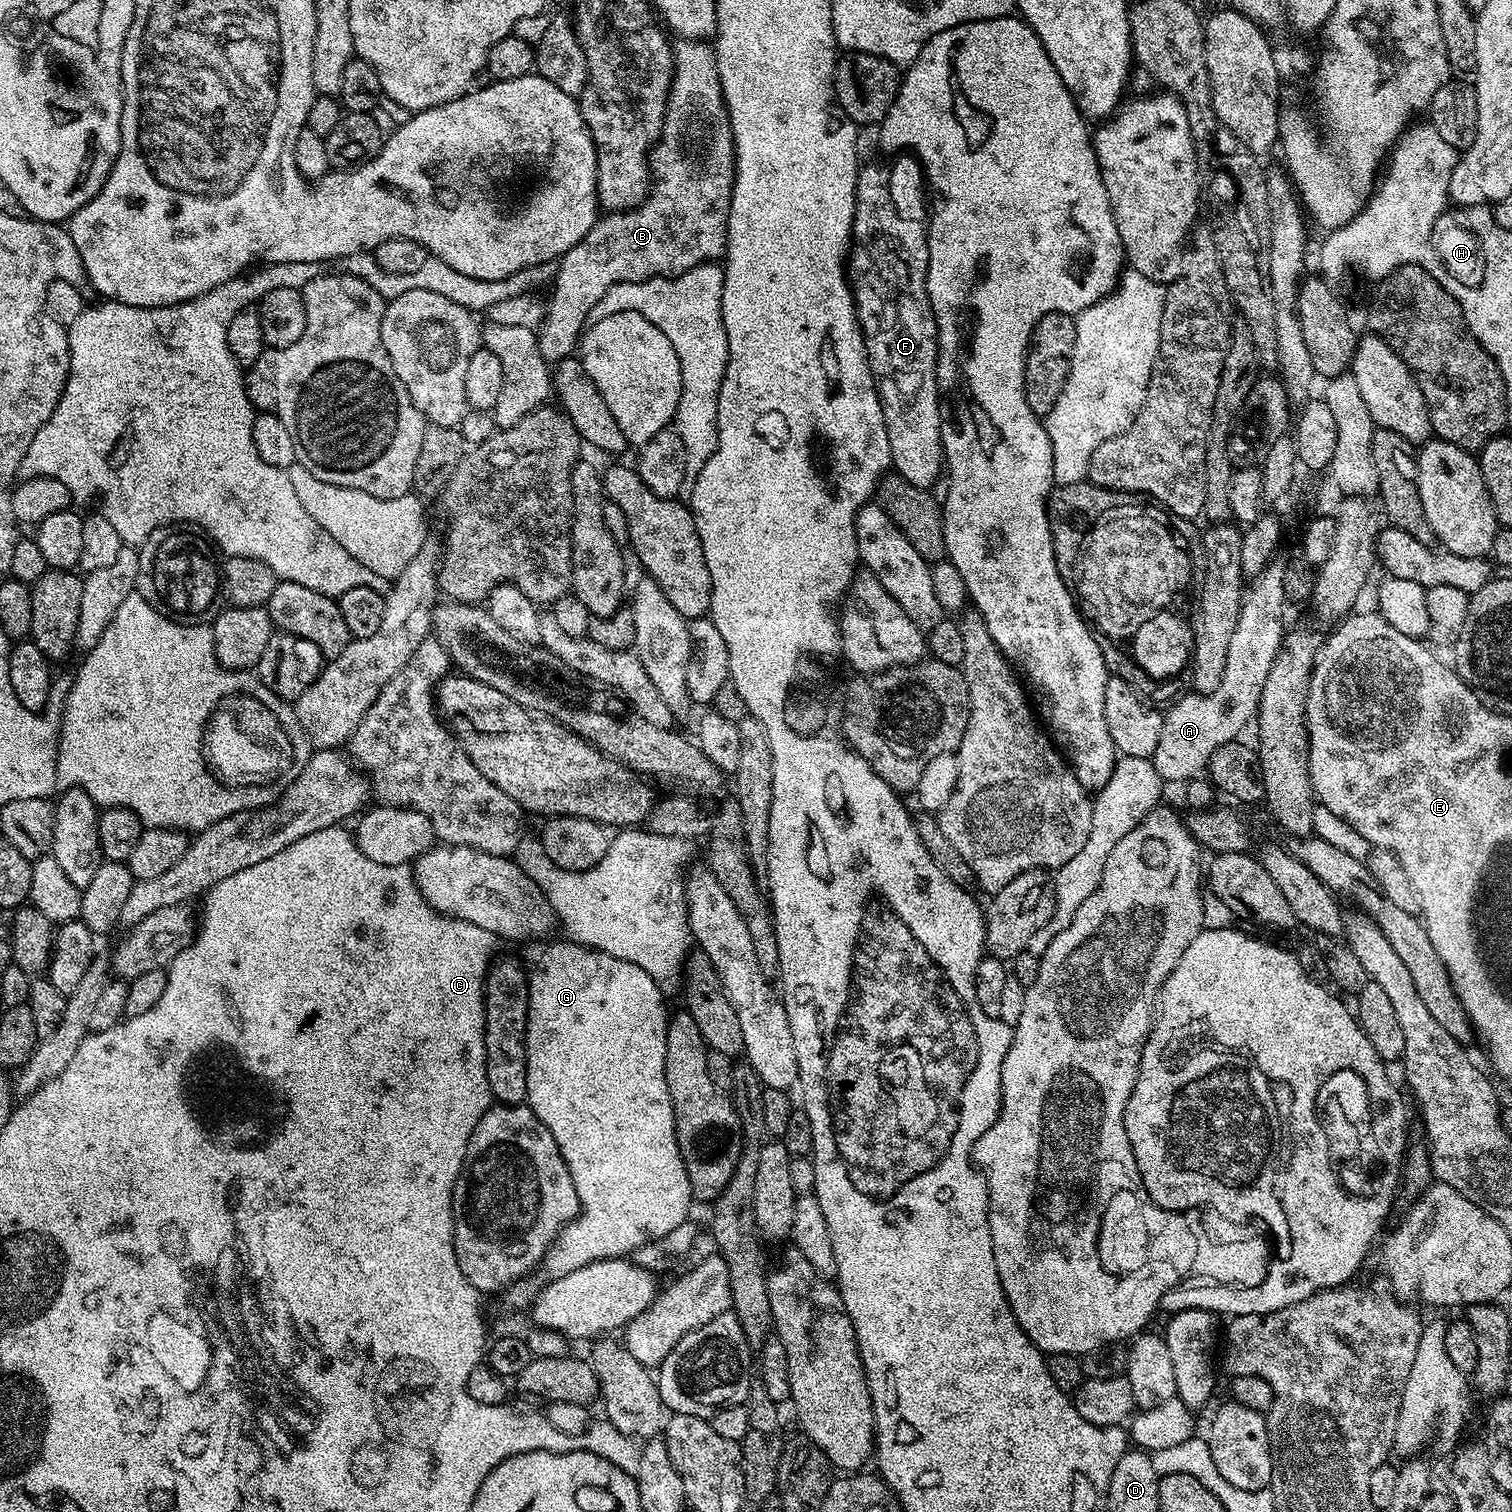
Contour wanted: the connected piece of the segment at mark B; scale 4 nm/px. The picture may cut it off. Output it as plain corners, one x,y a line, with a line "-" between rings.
698,40
675,41
668,109
660,138
648,154
648,171
648,196
637,208
601,215
586,238
559,257
556,278
550,288
552,297
548,300
548,309
544,312
544,321
538,327
536,337
543,360
559,362
577,351
578,341
586,328
584,312
591,313
610,286
652,280
655,276
680,276
694,266
719,261
725,255
730,198
736,177
736,151
728,108
724,105
724,95
720,89
716,53
707,43

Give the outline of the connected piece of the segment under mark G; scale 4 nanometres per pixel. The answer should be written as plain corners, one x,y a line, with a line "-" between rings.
561,939
561,944
552,944
536,960
532,972
528,976
528,1031
524,1034
524,1045
528,1051
528,1069
526,1070
526,1101
535,1114
554,1134
554,1142
558,1142
558,1150
570,1170
570,1178
574,1178
574,1190
578,1190
580,1215
570,1221
556,1236
556,1241
548,1247
548,1253
542,1261
542,1272
548,1280
557,1280
582,1266
590,1266
590,1262
599,1260
615,1260
634,1254
640,1247
663,1235
670,1233
680,1223
687,1221
688,1207
694,1204
690,1178
686,1178
686,1166
682,1162
682,1154
676,1141
676,1119
670,1102
670,1090
666,1086
666,1034
668,1033
669,1009
664,1009
665,993
634,962
622,962
622,958
614,958
597,948
587,948
584,944
574,944
571,940

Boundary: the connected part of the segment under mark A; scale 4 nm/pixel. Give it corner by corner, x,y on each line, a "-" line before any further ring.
1280,558
1273,559
1268,569
1255,577
1245,591
1238,626
1234,626
1234,638
1230,638
1230,650
1226,650
1226,670
1222,670
1222,682
1218,682
1218,688
1203,694
1181,695
1171,705
1173,708
1164,712
1162,738
1158,738
1158,750
1154,750
1150,759
1154,770
1158,770
1166,782
1189,782
1199,777
1207,769
1214,752
1224,743
1235,741
1251,720
1253,723
1260,707
1262,686
1286,635
1285,569
1285,562

